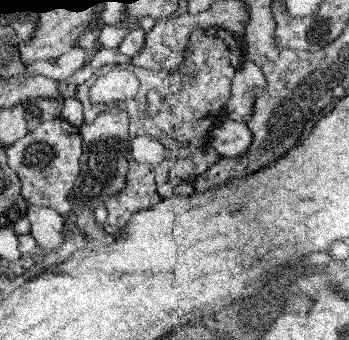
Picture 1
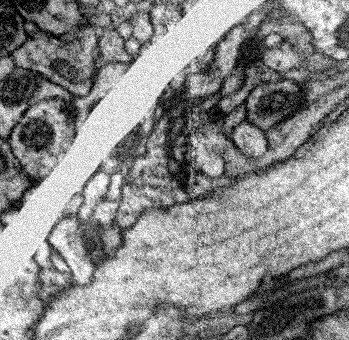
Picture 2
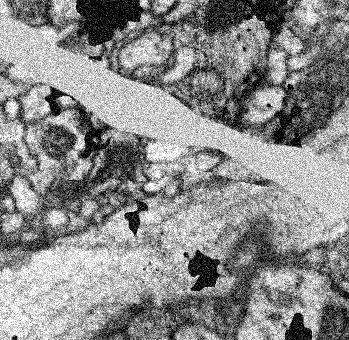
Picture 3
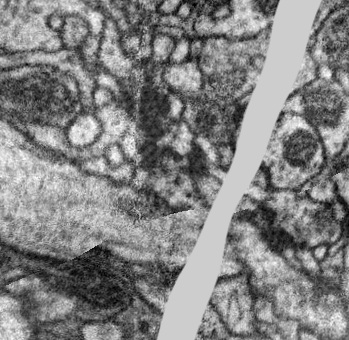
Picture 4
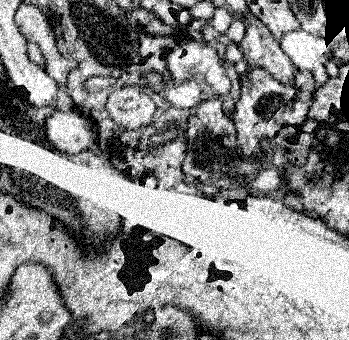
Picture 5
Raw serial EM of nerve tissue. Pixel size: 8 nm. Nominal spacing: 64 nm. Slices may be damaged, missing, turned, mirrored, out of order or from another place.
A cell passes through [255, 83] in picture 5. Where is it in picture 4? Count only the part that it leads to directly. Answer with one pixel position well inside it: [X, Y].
[291, 152]

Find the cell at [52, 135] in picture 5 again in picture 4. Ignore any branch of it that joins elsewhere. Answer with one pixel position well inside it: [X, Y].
[86, 130]

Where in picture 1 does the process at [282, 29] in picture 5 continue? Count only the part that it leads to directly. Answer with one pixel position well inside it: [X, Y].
[59, 28]

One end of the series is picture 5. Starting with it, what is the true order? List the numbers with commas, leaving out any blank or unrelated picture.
5, 3, 1, 2, 4

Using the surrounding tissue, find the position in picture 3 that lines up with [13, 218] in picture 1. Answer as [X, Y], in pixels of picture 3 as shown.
[0, 202]

